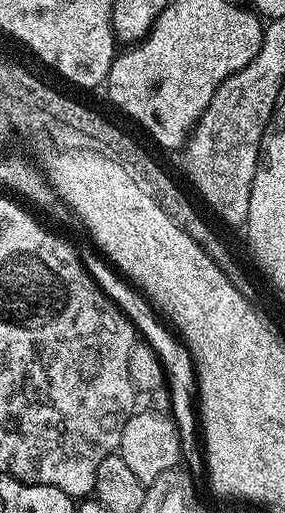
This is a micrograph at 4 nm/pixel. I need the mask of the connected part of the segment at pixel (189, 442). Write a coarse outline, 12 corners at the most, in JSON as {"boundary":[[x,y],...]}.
{"boundary":[[81,248],[92,282],[158,355],[183,468],[203,478],[190,351],[99,249]]}

